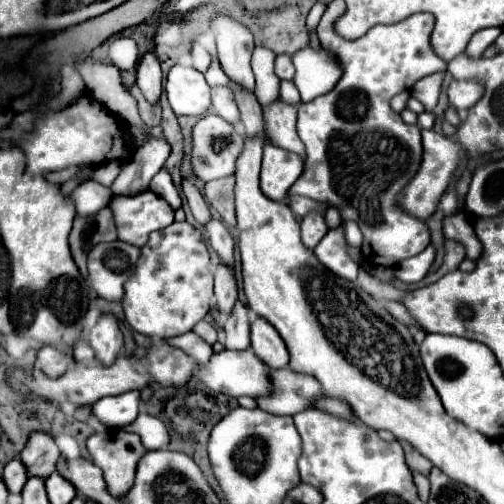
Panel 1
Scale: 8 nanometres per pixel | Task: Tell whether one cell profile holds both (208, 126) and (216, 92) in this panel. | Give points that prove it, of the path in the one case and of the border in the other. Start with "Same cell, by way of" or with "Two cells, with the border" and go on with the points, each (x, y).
Two cells, with the border (214, 114), (219, 115), (219, 117), (222, 117), (223, 119), (225, 119), (225, 121), (228, 121), (229, 123), (232, 123), (234, 126), (238, 127)

